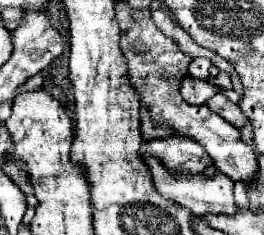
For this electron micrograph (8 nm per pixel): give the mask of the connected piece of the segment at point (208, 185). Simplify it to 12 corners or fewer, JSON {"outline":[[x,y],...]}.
{"outline":[[148,158],[156,190],[190,208],[234,214],[234,182],[222,172],[172,174]]}

